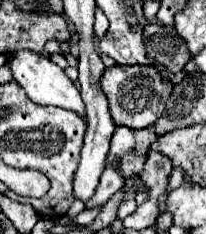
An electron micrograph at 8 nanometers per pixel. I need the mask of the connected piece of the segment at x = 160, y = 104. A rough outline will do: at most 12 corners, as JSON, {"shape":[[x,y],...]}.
{"shape":[[113,65],[101,89],[115,125],[153,125],[173,83],[157,67]]}

